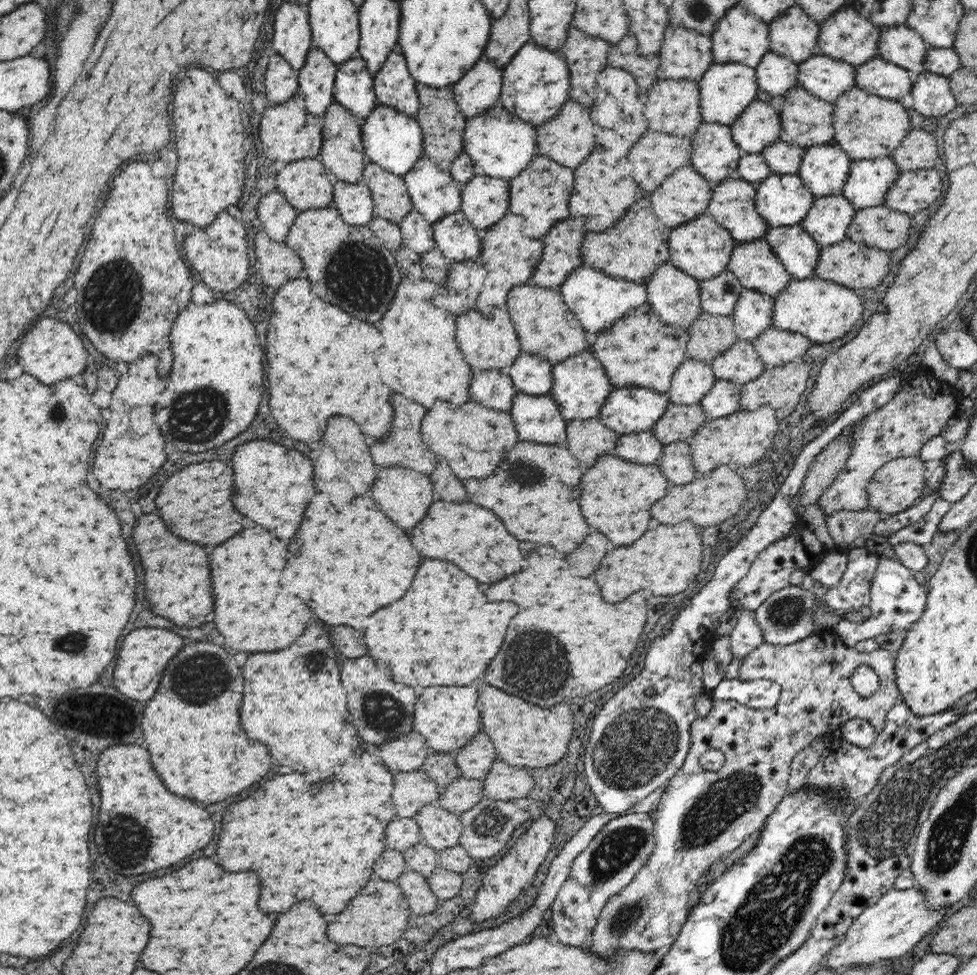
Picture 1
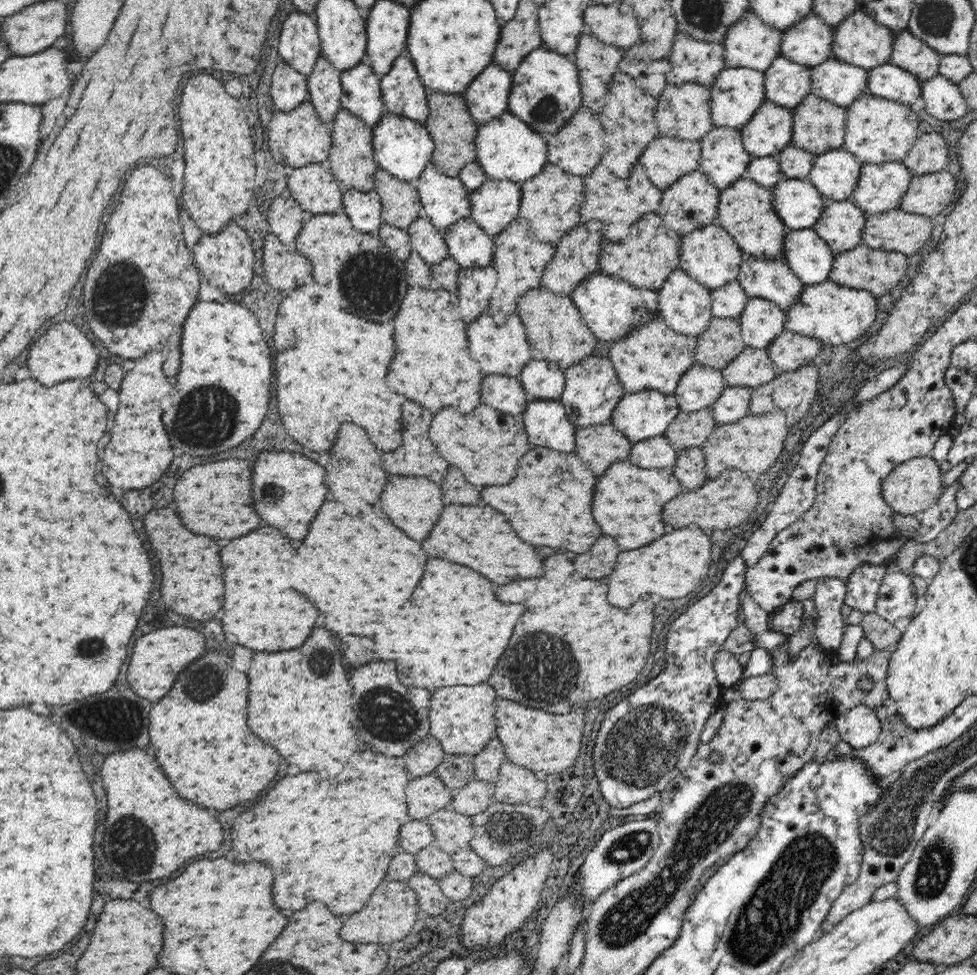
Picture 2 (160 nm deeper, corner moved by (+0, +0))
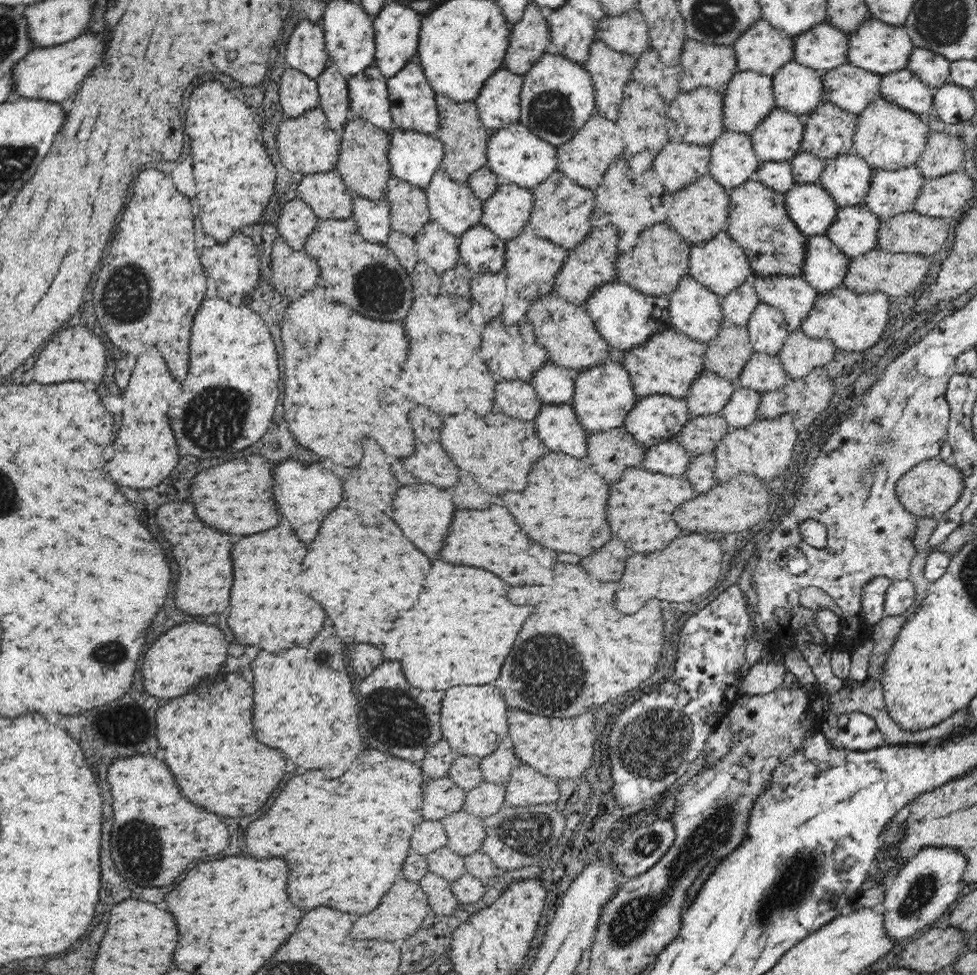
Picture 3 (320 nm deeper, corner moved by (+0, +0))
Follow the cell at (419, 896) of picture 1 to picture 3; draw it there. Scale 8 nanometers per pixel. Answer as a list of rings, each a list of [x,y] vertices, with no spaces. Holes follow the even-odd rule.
[[[426,874],[420,879],[420,888],[426,893],[430,906],[436,914],[454,914],[458,908],[457,898],[451,889],[451,882],[446,882],[439,874]]]

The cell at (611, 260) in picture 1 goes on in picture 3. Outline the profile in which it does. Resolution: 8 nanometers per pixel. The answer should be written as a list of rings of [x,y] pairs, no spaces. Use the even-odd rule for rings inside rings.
[[[650,226],[638,236],[632,254],[620,256],[616,263],[618,280],[644,294],[668,297],[677,289],[682,278],[690,274],[690,249],[690,244],[668,226]]]

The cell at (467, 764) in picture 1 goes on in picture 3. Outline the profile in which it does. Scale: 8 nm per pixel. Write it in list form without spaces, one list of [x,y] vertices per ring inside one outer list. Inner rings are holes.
[[[508,736],[497,749],[481,761],[482,776],[486,781],[506,785],[510,780],[512,769],[520,764],[514,752],[512,739]]]

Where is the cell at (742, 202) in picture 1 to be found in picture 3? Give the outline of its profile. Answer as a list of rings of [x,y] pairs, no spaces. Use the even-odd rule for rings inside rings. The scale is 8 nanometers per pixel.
[[[753,179],[736,188],[728,190],[730,209],[725,230],[740,245],[748,257],[751,273],[759,278],[776,278],[776,276],[803,277],[804,263],[807,255],[808,236],[794,224],[786,210],[786,193],[779,193],[768,188],[759,180]]]

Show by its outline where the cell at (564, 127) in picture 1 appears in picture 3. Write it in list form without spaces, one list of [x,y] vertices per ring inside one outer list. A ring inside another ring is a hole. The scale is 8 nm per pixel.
[[[598,114],[592,115],[575,138],[557,148],[558,171],[584,188],[596,188],[604,180],[604,174],[610,168],[610,164],[624,152],[620,132],[622,130],[616,122],[606,120]]]

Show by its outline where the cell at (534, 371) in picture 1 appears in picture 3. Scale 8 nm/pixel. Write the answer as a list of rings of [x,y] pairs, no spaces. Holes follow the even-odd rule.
[[[552,362],[534,373],[530,383],[546,405],[570,405],[575,389],[575,373]]]

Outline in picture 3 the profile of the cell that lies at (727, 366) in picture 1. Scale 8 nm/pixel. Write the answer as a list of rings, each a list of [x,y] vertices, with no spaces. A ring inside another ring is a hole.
[[[754,352],[742,369],[738,386],[751,388],[765,395],[782,388],[791,379],[777,355]]]

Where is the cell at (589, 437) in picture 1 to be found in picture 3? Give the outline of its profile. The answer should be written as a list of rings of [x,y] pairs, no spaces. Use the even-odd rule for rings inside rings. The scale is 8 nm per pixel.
[[[624,426],[587,435],[586,460],[608,482],[618,482],[627,468],[641,467],[645,450]]]

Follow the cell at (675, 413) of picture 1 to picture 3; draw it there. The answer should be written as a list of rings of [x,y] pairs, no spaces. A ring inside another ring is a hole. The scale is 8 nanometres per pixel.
[[[720,414],[691,416],[674,440],[692,456],[712,453],[729,431],[730,427]]]

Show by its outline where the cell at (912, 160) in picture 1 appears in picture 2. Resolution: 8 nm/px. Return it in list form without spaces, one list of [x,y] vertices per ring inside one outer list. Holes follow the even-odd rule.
[[[938,132],[921,135],[903,164],[914,176],[936,174],[948,170],[950,158],[947,140]]]

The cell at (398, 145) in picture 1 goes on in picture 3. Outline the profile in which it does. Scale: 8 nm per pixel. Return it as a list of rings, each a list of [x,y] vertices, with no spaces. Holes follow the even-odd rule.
[[[398,131],[391,137],[389,161],[392,176],[424,190],[444,162],[439,139],[416,131]]]

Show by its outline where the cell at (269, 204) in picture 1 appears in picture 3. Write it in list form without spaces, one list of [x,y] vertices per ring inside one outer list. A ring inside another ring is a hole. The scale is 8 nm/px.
[[[296,197],[282,208],[278,232],[294,250],[302,251],[319,221],[312,207]]]

